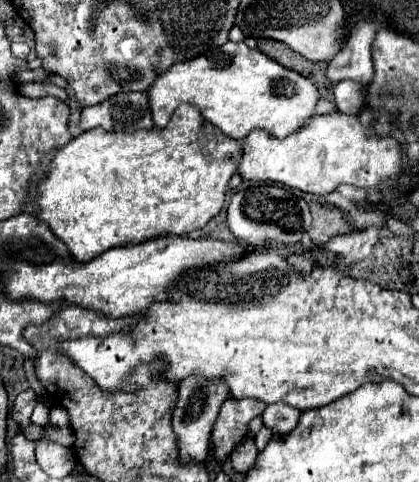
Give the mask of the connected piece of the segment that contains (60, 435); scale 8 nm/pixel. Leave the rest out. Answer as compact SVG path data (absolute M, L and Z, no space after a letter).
M66 426L66 428L56 428L56 430L46 428L44 436L50 438L50 440L54 440L54 442L60 442L60 444L66 446L66 448L74 444L74 432L72 432L68 426Z

